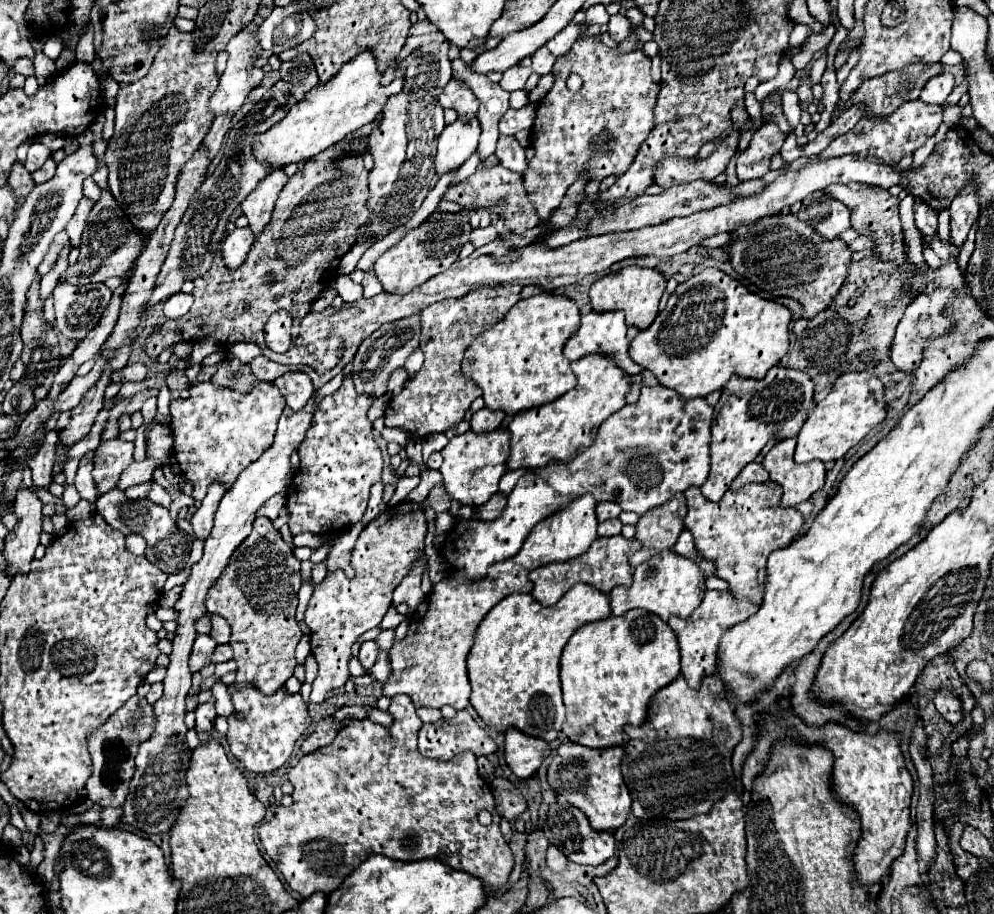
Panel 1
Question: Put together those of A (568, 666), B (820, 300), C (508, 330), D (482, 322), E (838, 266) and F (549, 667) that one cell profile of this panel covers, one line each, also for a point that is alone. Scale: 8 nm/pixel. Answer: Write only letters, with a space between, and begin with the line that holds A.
A
B E
C
D
F

